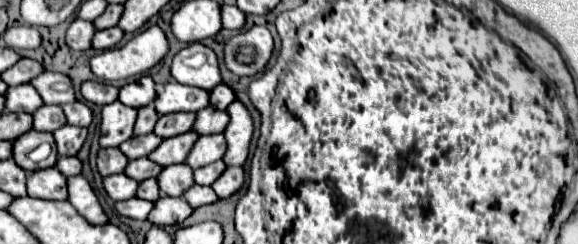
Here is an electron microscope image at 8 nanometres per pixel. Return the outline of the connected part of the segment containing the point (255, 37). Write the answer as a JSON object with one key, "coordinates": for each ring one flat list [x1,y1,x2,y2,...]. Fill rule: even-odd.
{"coordinates":[[252,26,224,42,224,66,236,76,258,74,272,56,272,34,266,26]]}

